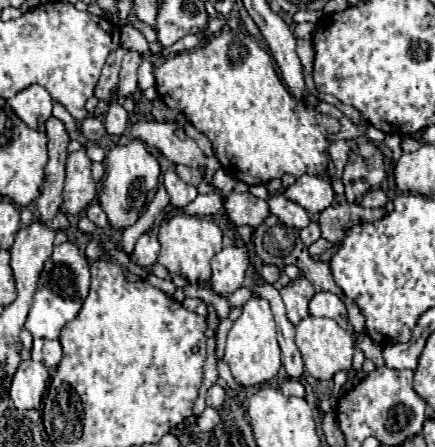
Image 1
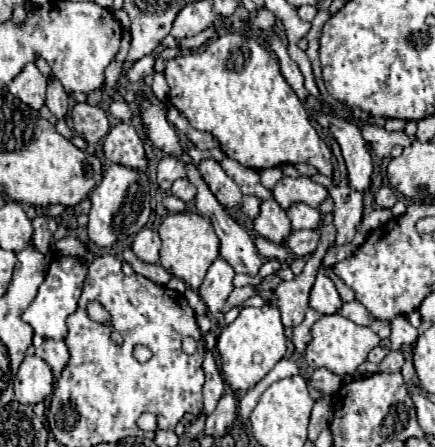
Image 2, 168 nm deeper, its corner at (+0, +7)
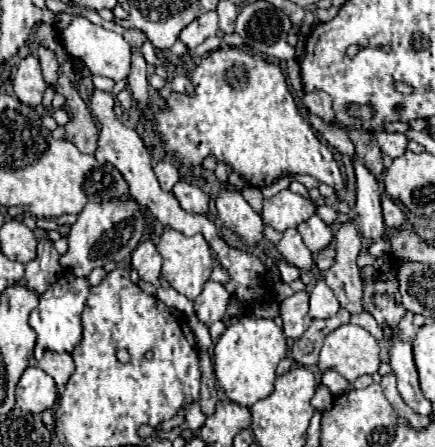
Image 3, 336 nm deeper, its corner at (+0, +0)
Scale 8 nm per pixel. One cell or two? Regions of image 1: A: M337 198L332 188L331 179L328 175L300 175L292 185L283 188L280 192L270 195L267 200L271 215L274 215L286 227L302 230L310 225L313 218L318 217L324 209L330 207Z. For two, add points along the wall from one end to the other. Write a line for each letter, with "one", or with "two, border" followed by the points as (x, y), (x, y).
A: two, border (280, 192), (298, 204), (312, 218)

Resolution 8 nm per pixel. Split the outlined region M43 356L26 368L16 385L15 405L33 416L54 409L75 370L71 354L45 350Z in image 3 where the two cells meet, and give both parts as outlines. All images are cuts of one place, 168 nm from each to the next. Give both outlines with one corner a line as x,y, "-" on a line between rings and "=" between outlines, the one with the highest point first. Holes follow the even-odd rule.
45,350
45,353
35,364
53,377
59,396
64,394
66,384
75,370
75,363
72,360
71,354
56,353
54,351
=
30,364
16,385
16,403
20,410
33,416
54,409
59,398
56,383
48,373

